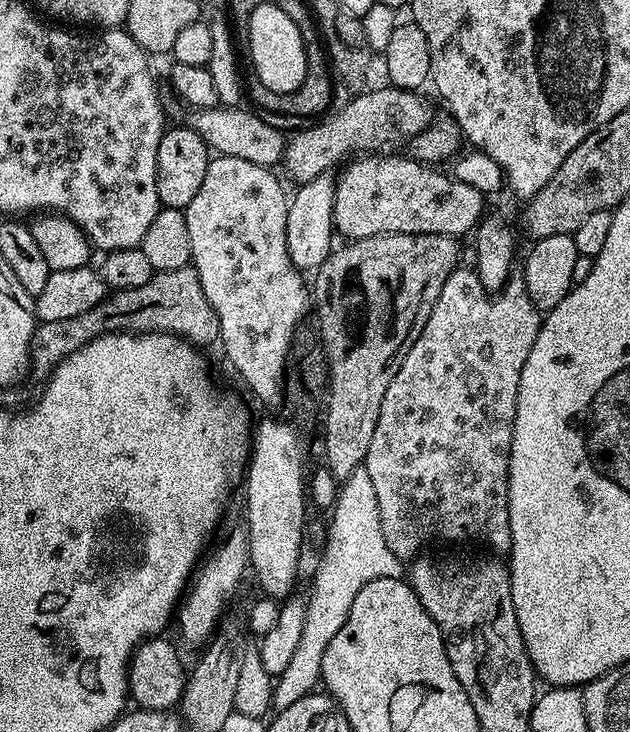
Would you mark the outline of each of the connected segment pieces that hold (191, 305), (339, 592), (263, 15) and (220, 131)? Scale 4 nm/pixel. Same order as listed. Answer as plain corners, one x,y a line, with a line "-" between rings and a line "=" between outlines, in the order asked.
189,266
155,273
145,285
137,288
113,291
101,304
94,306
92,310
86,310
86,314
77,314
75,318
65,318
59,322
37,323
36,332
32,335
31,363
48,364
47,366
61,364
70,354
74,354
94,338
103,336
105,332
170,332
179,334
193,346
215,345
220,339
218,314
214,314
214,306
206,302
206,294
202,292
202,282
195,267
=
361,466
340,484
336,504
330,509
332,521
328,524
328,549
312,576
312,593
307,593
306,622
302,622
302,638
298,641
298,650
293,654
286,670
275,681
272,690
272,708
279,710
294,706
298,698
307,696
321,683
322,654
330,646
330,638
342,630
342,622
358,598
358,590
366,582
378,578
401,579
406,572
405,561
399,560
386,546
382,538
382,518
378,518
378,498
374,494
374,485
370,483
370,474
=
275,2
257,6
250,14
246,37
248,52
252,55
252,68
262,87
269,88
269,93
279,94
293,92
302,86
302,78
306,78
308,69
306,50
302,34
287,16
286,10
282,10
=
217,106
202,108
191,113
190,126
207,142
213,153
230,158
246,158
254,166
272,168
284,159
286,136
283,136
272,124
263,120
263,115
255,116
247,112
244,106

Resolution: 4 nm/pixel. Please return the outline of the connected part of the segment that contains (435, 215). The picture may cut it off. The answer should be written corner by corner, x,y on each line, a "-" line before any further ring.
364,154
353,164
345,163
343,165
344,173
336,176
336,193
334,194
334,214
332,215
332,226
337,233
344,235
345,241
361,240
362,238
370,238
371,236
380,236
383,232
393,232
394,234
442,234
443,236
455,236
464,238
464,235
471,233
476,225
480,223
480,217
485,215
484,200
485,193
474,190
474,186
466,186
466,182
456,179
455,176
445,172
436,172
435,167
425,166
421,161
413,158
411,155
405,156
380,156
384,154

